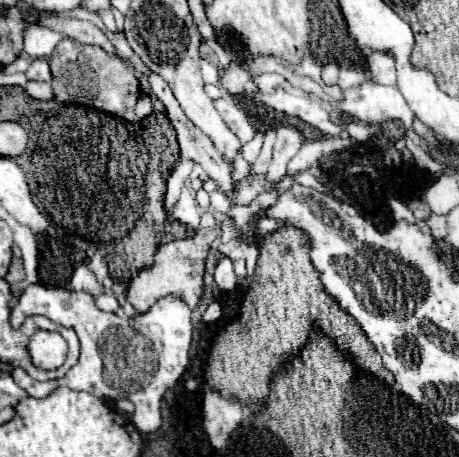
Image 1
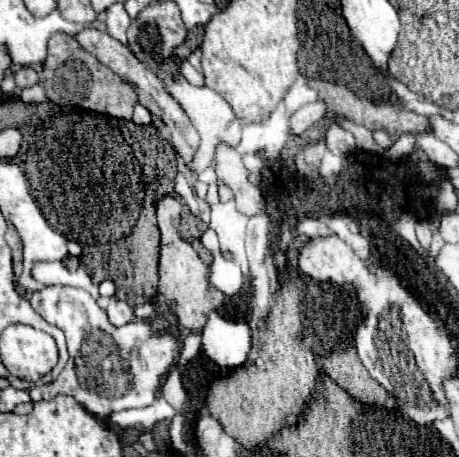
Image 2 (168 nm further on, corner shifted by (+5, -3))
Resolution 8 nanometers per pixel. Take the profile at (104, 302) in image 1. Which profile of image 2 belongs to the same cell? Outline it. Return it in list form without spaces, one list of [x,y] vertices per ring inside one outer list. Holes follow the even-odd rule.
[[[111,299],[111,301],[109,301],[107,315],[109,315],[109,321],[111,321],[115,327],[121,327],[121,325],[125,325],[125,323],[137,321],[137,317],[135,317],[135,313],[133,313],[133,307],[127,305],[125,301],[119,301],[119,299]]]

